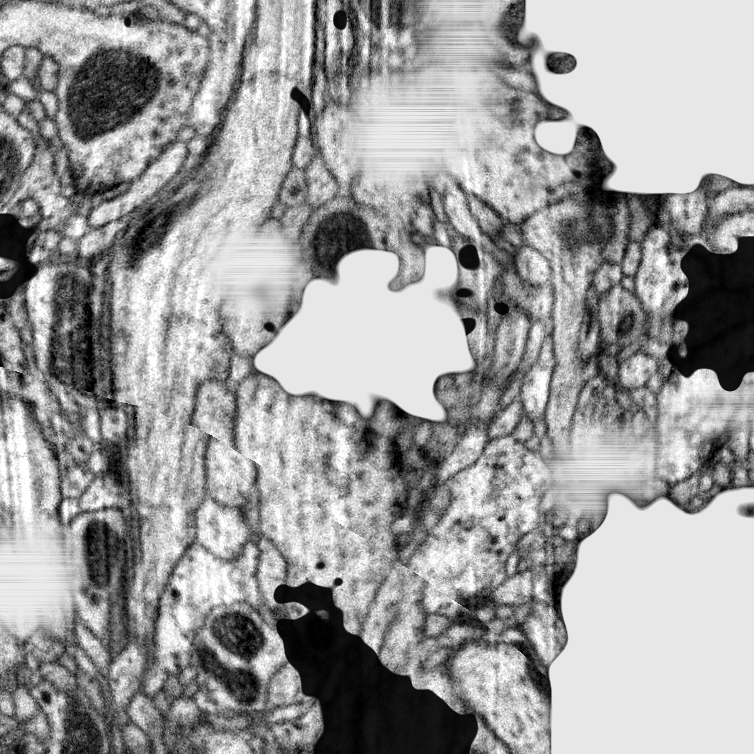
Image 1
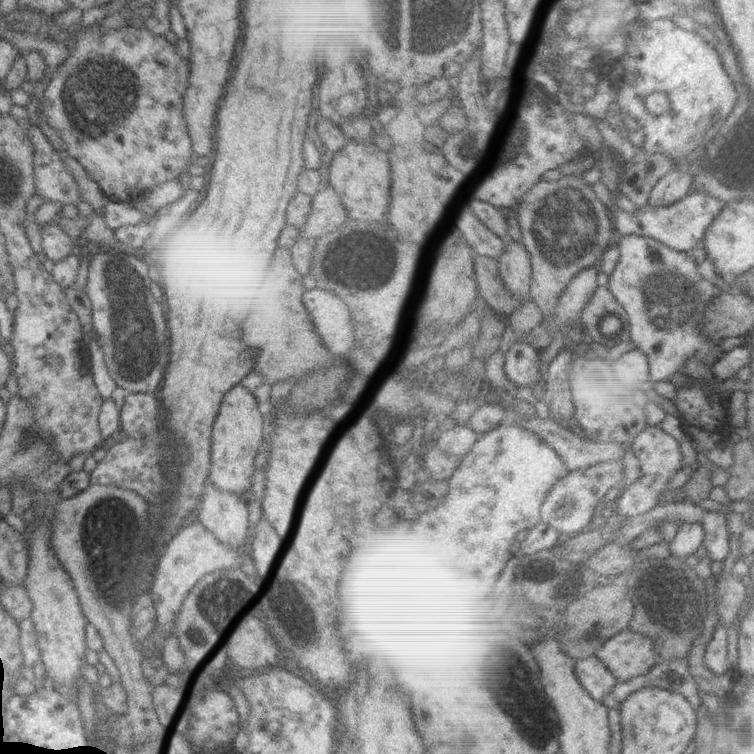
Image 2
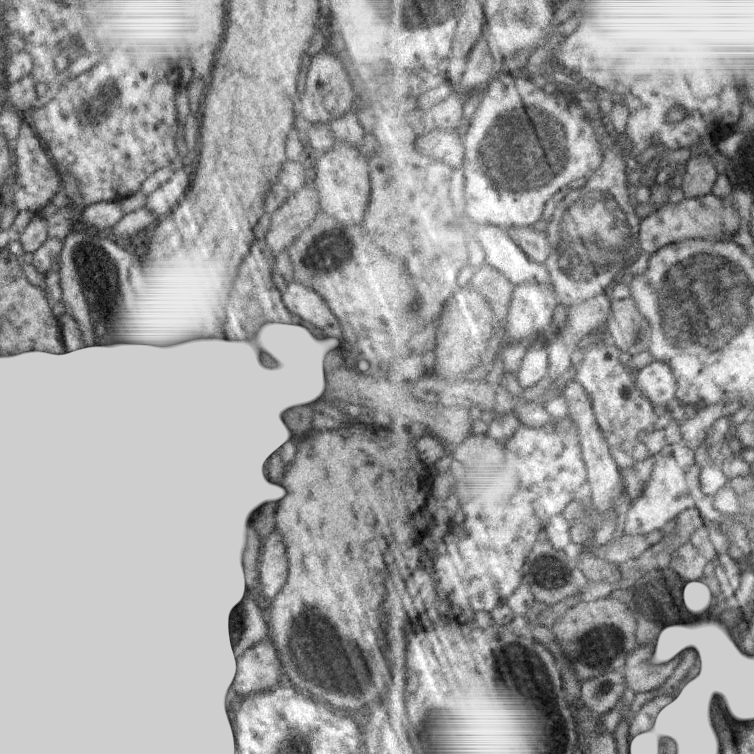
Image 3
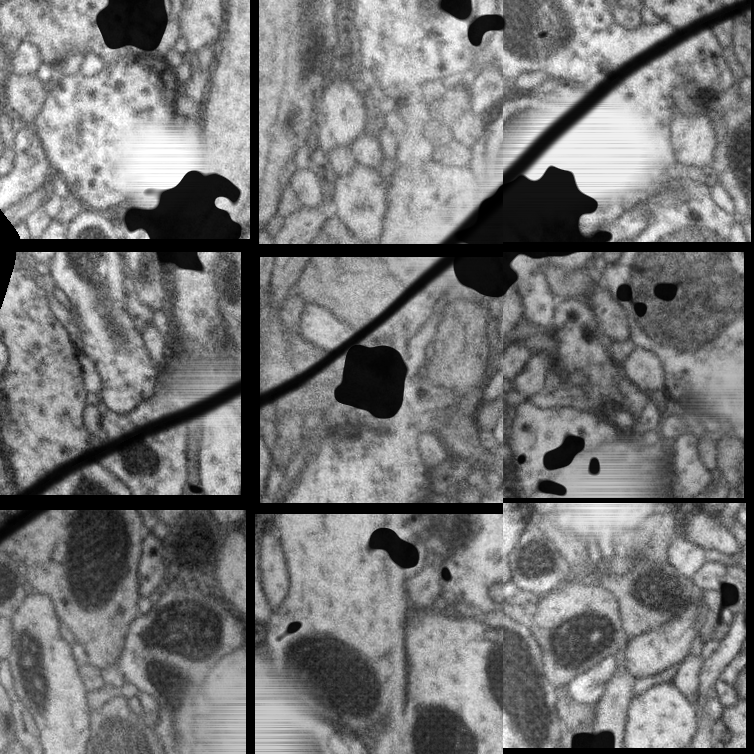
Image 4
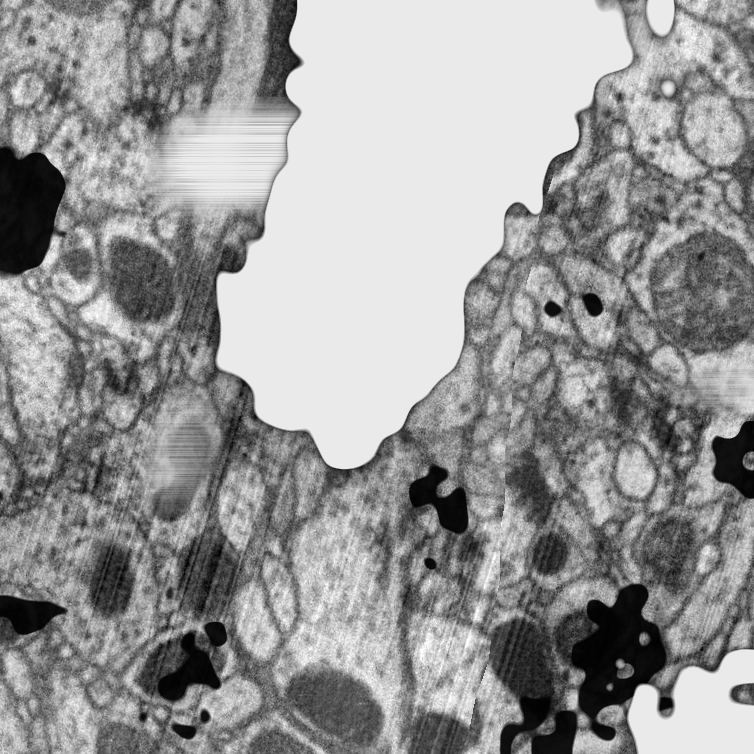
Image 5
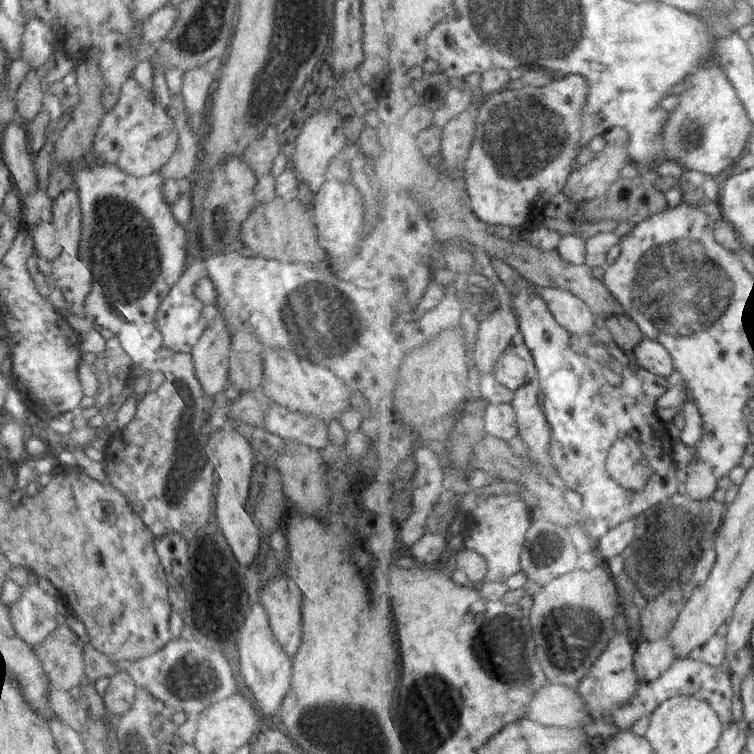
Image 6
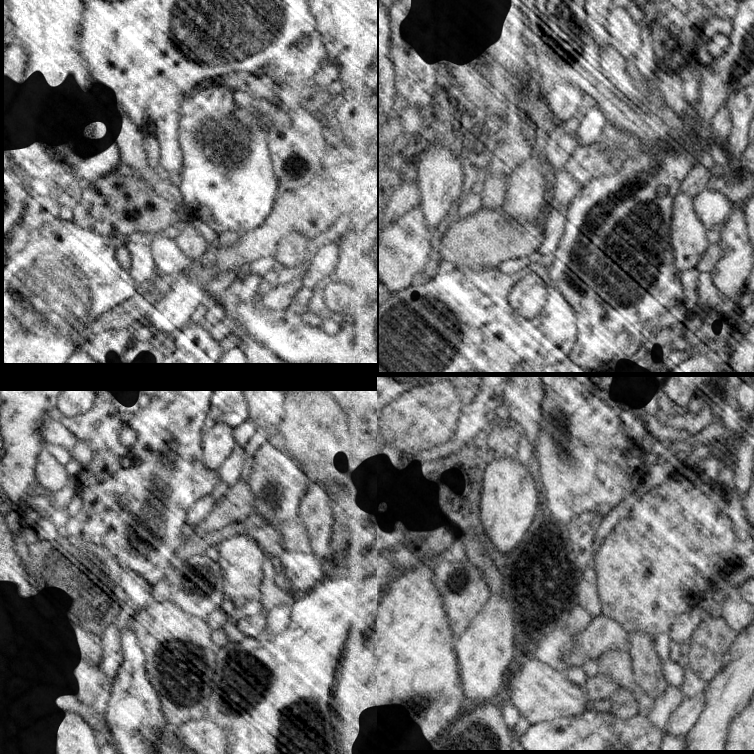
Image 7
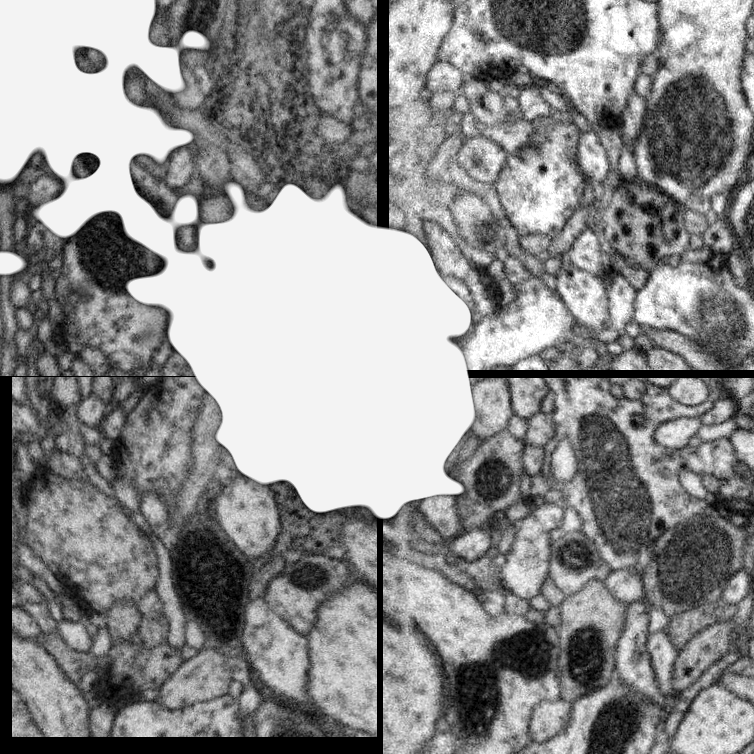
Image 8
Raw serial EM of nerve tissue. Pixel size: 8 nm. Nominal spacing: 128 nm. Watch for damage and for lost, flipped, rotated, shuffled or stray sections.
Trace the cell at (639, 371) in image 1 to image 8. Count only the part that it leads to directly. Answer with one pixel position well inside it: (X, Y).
(692, 391)

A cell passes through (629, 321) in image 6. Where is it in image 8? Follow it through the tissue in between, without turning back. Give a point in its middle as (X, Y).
(667, 365)

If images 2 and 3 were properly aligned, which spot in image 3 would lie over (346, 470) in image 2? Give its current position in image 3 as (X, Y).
(384, 480)

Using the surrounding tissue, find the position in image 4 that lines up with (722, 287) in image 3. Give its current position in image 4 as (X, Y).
(704, 271)

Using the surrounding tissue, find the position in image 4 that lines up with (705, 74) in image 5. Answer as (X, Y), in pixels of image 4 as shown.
(687, 64)

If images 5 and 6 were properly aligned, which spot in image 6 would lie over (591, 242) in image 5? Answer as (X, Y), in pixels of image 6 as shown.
(572, 240)

